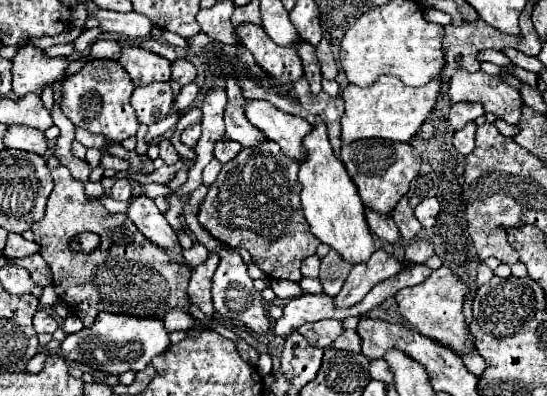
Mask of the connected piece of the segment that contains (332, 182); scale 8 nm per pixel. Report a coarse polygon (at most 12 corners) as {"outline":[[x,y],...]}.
{"outline":[[326,128],[306,136],[298,180],[312,234],[352,266],[374,236]]}

